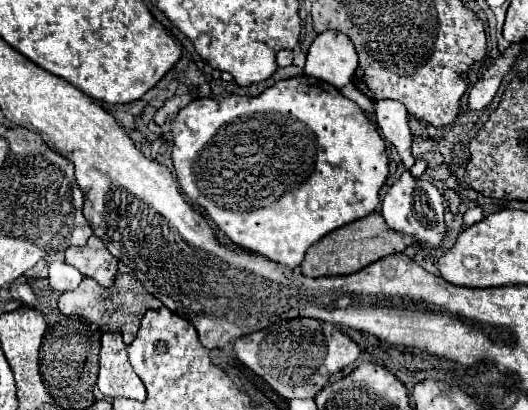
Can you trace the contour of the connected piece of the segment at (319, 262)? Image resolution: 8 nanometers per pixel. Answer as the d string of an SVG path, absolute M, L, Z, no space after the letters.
M371 214L365 216L357 222L345 224L325 238L321 238L317 244L313 244L305 260L301 262L301 272L309 278L323 278L323 276L347 276L353 272L359 272L361 268L381 260L383 256L389 256L393 252L403 252L407 246L413 246L413 240L409 236L401 236L399 232L393 232L381 214Z

